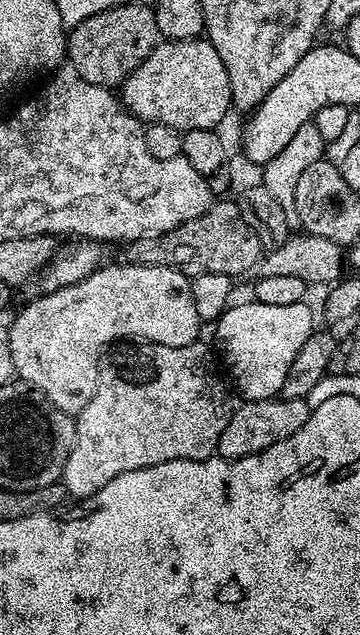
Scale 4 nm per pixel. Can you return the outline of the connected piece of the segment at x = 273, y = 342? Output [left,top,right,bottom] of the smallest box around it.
[215,299,315,400]

